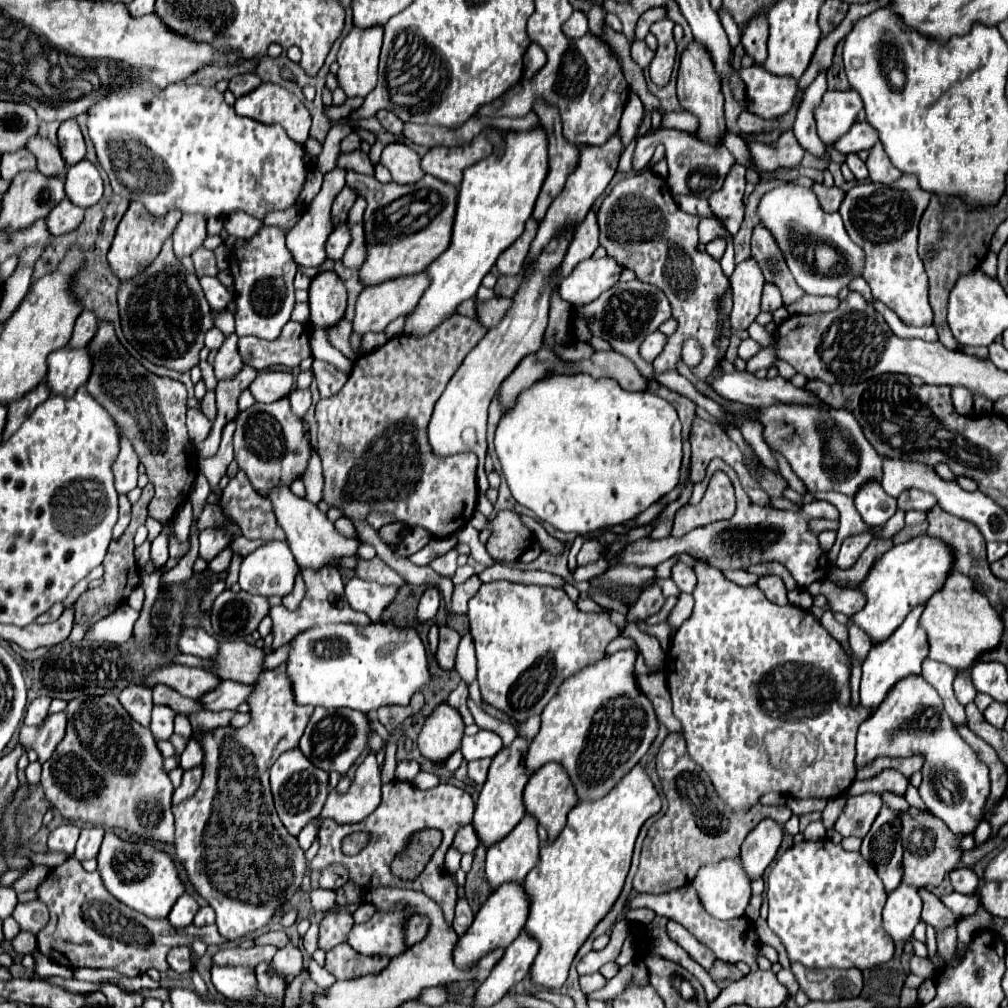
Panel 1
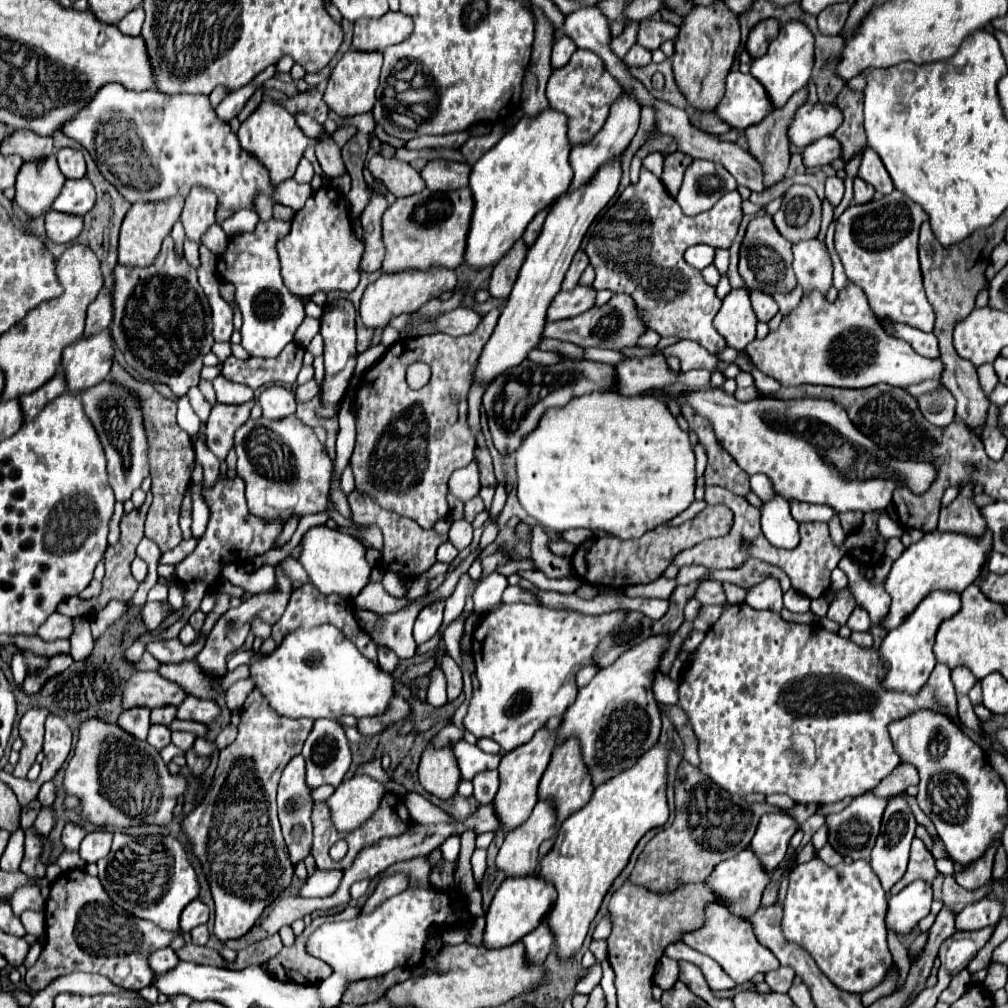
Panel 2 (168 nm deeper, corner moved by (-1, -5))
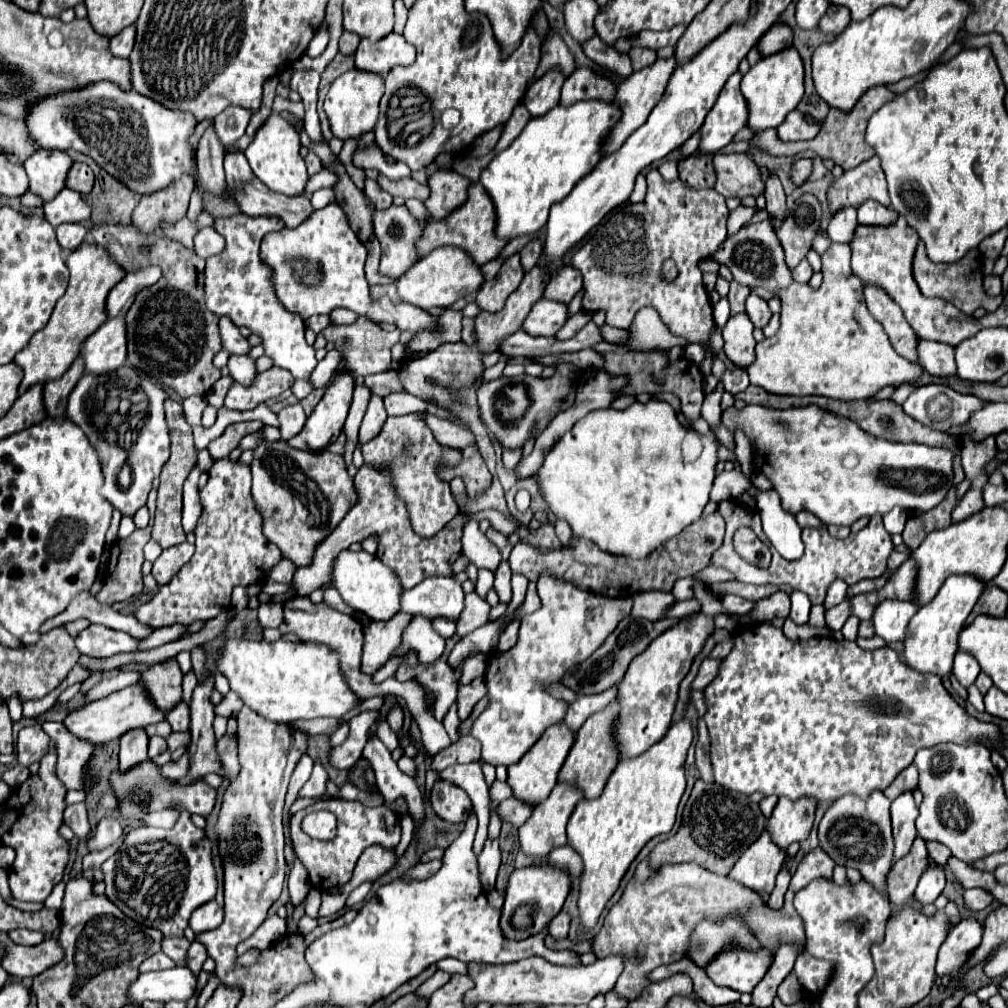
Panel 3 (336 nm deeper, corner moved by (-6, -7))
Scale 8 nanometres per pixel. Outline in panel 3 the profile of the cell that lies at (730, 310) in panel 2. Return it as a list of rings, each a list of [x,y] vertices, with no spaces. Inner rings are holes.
[[[736,313],[722,329],[724,353],[740,367],[748,367],[754,361],[754,325],[748,321],[748,313]]]

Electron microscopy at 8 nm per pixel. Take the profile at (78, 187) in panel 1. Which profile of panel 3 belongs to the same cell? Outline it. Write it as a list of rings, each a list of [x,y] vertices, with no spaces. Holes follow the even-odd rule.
[[[64,187],[52,201],[44,203],[46,219],[52,227],[58,227],[60,223],[82,223],[86,225],[90,221],[90,203],[82,193],[76,193],[74,189]]]

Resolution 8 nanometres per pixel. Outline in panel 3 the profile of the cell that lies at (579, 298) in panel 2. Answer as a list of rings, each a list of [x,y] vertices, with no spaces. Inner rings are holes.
[[[542,297],[528,313],[522,329],[530,335],[556,335],[568,321],[568,305]]]

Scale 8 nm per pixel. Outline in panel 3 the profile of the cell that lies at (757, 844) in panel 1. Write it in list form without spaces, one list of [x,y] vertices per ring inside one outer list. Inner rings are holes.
[[[780,797],[772,817],[768,819],[766,831],[782,849],[788,849],[790,843],[808,837],[814,823],[814,809],[814,799],[804,797],[800,801],[790,801],[788,797]]]

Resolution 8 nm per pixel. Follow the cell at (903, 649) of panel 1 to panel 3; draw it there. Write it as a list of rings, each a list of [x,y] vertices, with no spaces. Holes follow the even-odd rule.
[[[952,575],[944,581],[938,595],[910,619],[906,639],[904,639],[904,659],[906,665],[918,669],[920,673],[936,673],[938,677],[948,675],[952,669],[952,659],[956,655],[958,633],[970,615],[976,599],[980,597],[984,583],[972,575]]]

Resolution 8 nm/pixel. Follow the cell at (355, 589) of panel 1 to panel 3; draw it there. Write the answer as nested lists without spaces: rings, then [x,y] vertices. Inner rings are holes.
[[[438,661],[432,667],[424,667],[421,664],[402,664],[396,671],[398,681],[410,681],[416,679],[420,685],[426,685],[434,691],[436,701],[434,704],[435,718],[442,722],[450,705],[456,701],[456,691],[460,683],[460,669],[452,669],[446,661]]]

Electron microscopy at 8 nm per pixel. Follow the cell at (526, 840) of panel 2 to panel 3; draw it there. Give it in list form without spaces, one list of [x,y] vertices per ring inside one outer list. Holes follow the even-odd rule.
[[[558,783],[552,789],[550,797],[546,801],[542,801],[540,805],[536,805],[534,811],[532,811],[532,815],[530,815],[530,819],[518,829],[520,849],[526,855],[530,855],[530,857],[544,859],[550,849],[566,845],[566,823],[568,823],[568,817],[572,815],[572,809],[576,807],[576,803],[580,799],[582,799],[582,793],[578,793],[578,789],[570,787],[568,783]]]

